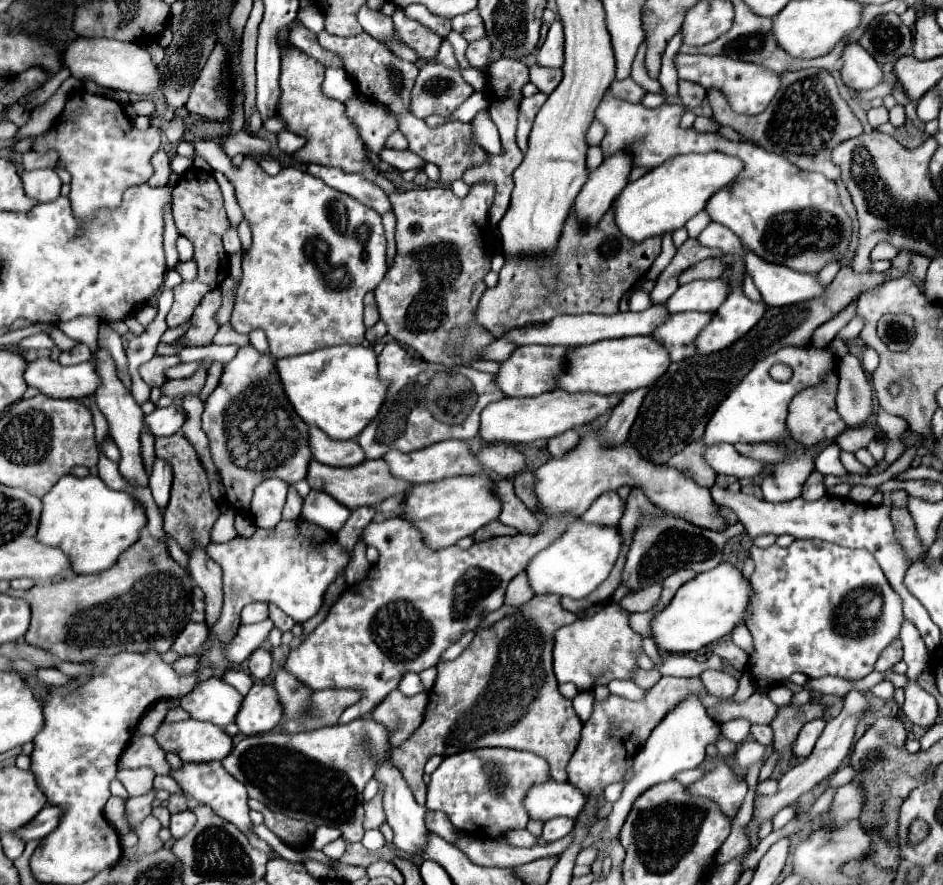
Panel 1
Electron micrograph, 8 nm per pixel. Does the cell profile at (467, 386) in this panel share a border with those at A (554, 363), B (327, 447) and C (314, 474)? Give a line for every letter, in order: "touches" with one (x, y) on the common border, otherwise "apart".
A: touches (497, 386)
B: touches (360, 448)
C: touches (374, 459)

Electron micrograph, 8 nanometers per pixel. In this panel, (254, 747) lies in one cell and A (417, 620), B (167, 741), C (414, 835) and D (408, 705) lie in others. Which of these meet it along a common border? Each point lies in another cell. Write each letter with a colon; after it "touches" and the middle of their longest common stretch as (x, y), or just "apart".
A: touches (354, 719)
B: touches (230, 751)
C: touches (378, 766)
D: touches (384, 726)

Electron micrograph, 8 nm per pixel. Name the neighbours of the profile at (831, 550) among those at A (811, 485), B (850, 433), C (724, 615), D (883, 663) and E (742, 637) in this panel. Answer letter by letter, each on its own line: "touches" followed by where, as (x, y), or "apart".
A: apart
B: apart
C: touches (748, 599)
D: touches (882, 651)
E: touches (751, 636)

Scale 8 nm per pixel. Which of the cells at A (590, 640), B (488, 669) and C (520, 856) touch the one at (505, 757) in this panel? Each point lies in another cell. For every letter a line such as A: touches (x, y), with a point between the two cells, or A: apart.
A: apart
B: touches (508, 748)
C: touches (481, 837)

